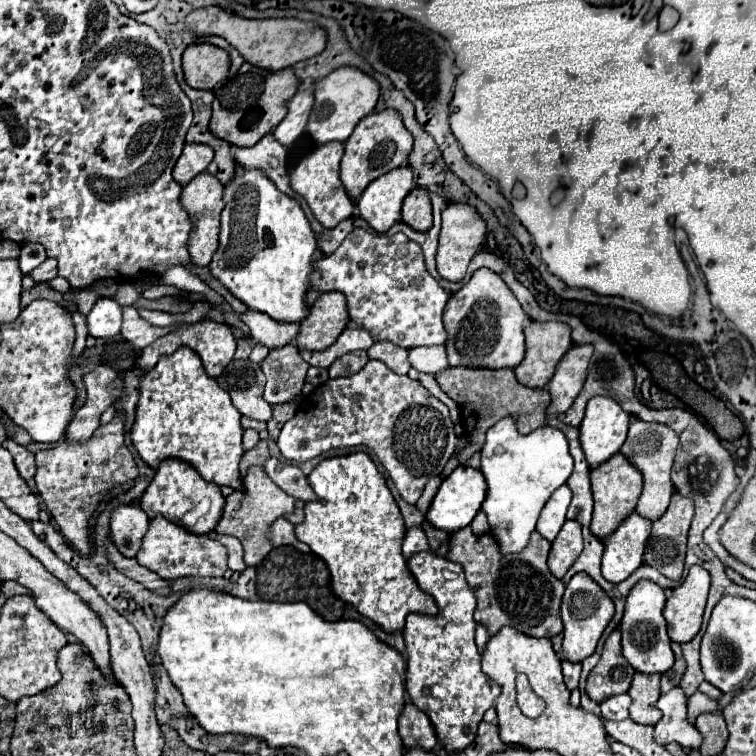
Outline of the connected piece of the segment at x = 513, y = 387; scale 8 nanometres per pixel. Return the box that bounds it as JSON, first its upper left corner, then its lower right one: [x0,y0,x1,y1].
[434,368,550,464]

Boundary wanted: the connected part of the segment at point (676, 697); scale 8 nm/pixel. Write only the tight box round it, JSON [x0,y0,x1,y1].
[654,688,702,748]

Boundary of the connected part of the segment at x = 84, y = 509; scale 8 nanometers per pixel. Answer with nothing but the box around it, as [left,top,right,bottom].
[36,410,138,556]

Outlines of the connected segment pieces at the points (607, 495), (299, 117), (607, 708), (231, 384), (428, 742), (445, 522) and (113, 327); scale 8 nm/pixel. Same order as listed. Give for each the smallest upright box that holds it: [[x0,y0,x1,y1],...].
[[590,452,642,540],[272,88,314,146],[600,694,630,720],[218,360,272,422],[400,702,436,750],[426,466,486,532],[88,298,122,340]]

